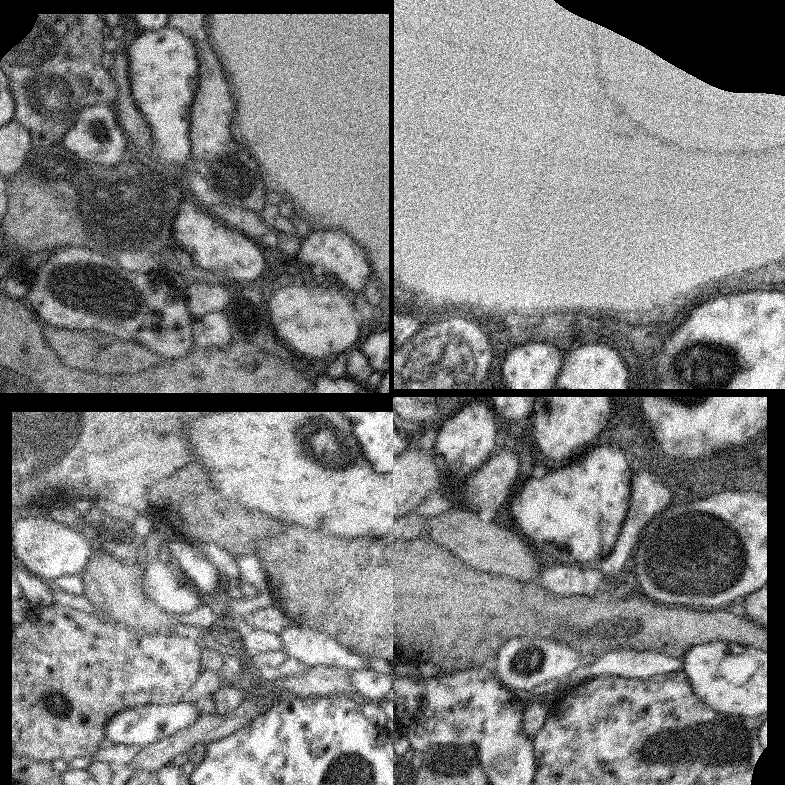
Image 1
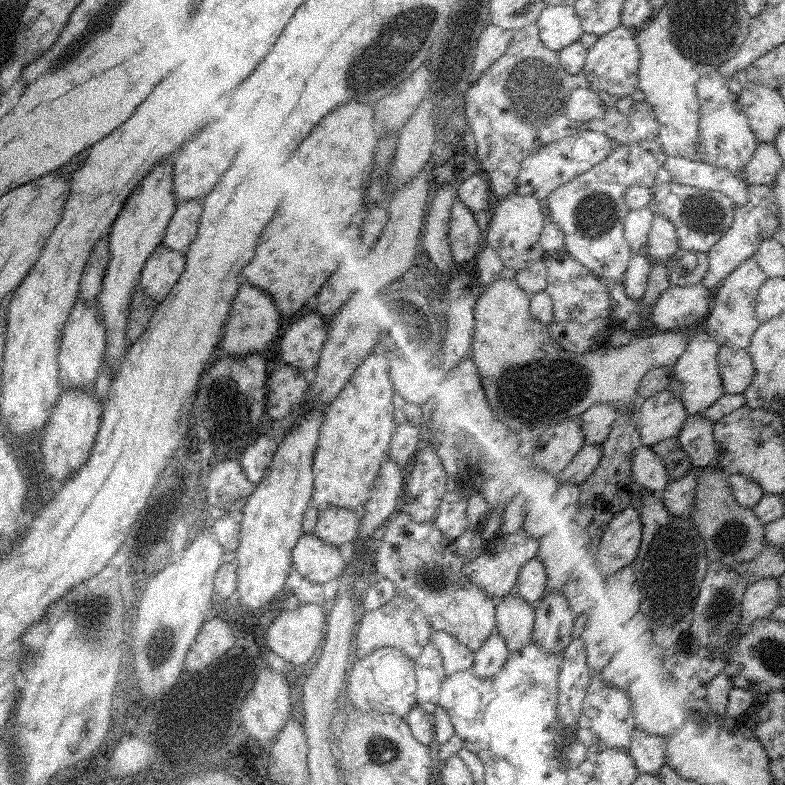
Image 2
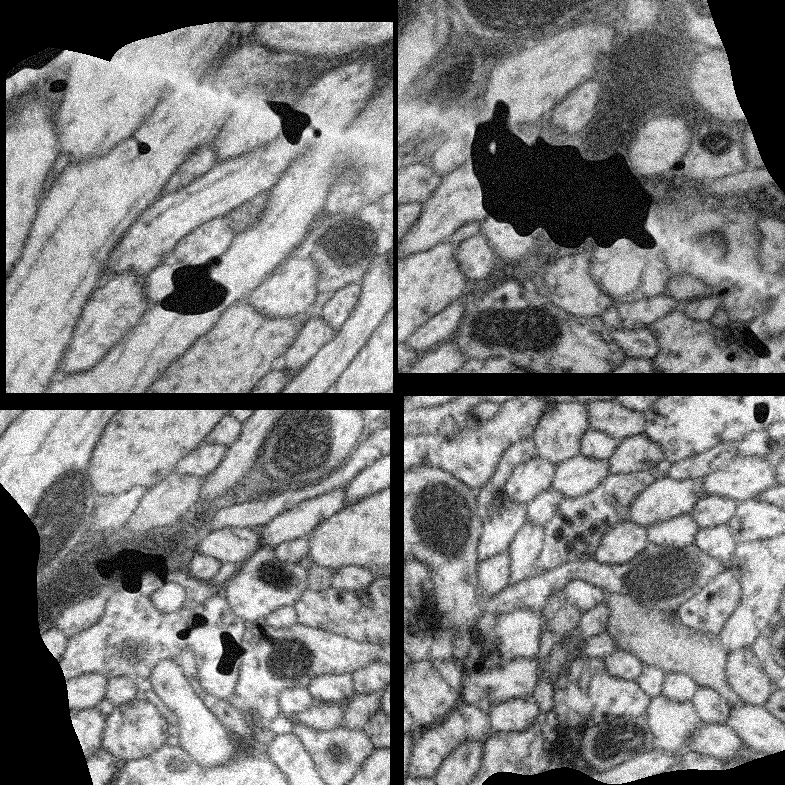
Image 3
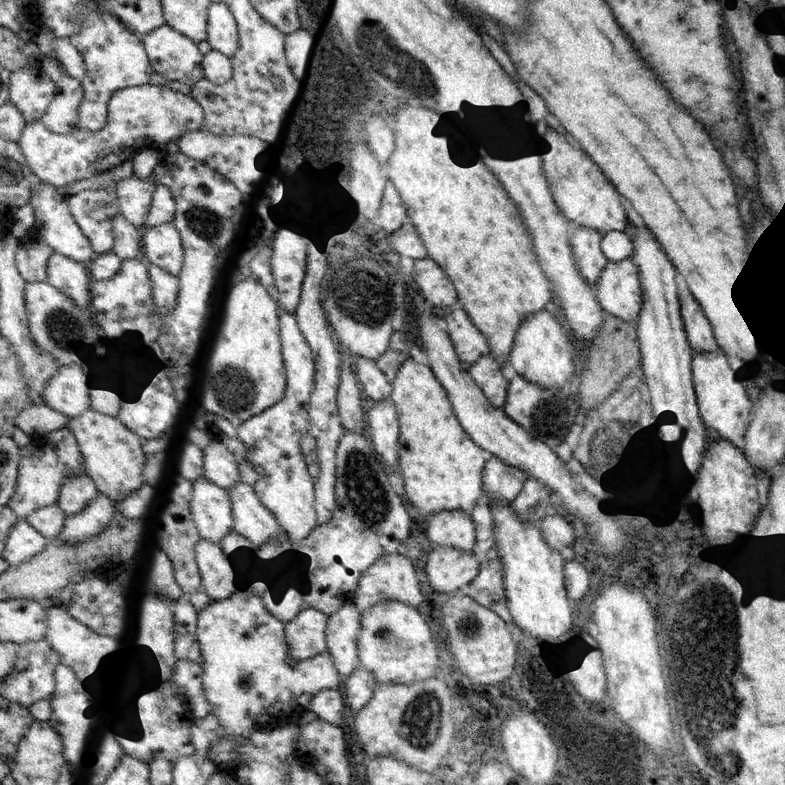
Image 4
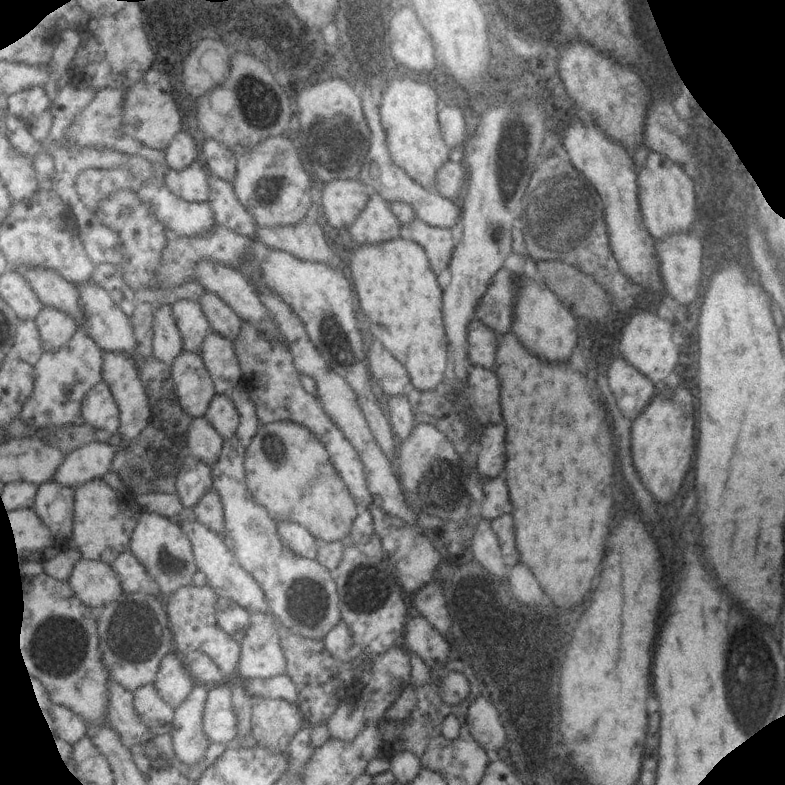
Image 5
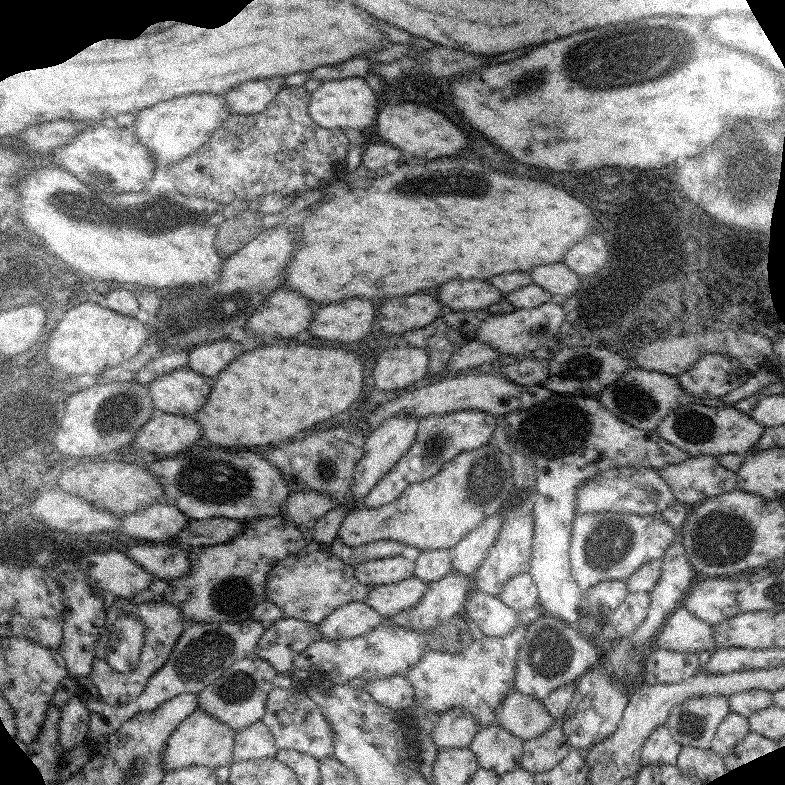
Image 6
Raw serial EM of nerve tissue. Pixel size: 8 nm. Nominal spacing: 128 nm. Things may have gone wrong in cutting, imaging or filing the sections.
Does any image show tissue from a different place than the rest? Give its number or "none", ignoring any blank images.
1

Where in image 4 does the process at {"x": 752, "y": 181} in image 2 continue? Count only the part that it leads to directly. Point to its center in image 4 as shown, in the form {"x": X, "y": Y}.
{"x": 145, "y": 118}

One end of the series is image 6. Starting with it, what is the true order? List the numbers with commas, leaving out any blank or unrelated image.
6, 5, 4, 3, 2

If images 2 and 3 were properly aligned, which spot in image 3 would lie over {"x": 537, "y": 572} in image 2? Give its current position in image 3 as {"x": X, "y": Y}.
{"x": 592, "y": 447}

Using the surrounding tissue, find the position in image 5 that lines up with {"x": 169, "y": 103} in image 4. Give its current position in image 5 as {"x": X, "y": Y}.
{"x": 347, "y": 769}

